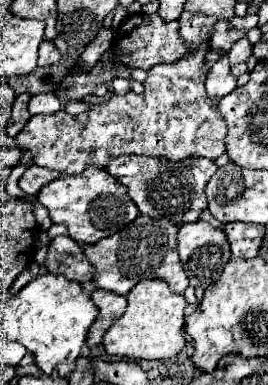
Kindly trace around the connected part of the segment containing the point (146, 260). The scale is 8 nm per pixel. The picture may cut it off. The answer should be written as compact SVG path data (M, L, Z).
M140 214L122 232L98 240L96 244L84 244L84 256L94 268L94 286L114 294L128 294L136 282L144 278L164 278L172 292L182 294L188 286L188 276L178 258L176 232L178 226L174 226L170 220L156 220Z

